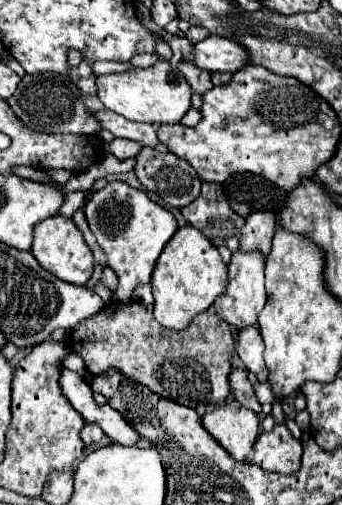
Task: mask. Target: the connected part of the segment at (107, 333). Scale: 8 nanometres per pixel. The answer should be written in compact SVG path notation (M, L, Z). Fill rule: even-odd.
M112 301L70 333L68 347L84 359L86 369L92 375L104 375L110 369L118 369L150 387L150 391L186 407L204 409L208 403L216 405L230 395L230 357L236 343L228 323L212 309L196 315L186 329L170 331L156 323L152 305Z

